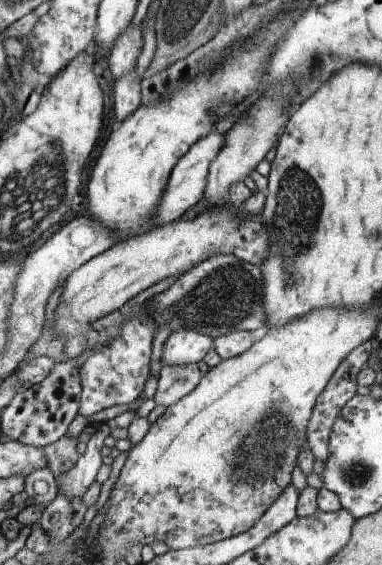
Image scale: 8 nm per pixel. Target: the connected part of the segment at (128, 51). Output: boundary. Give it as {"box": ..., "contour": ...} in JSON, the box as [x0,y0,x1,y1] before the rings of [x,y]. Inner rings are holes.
{"box":[108,24,144,81],"contour":[[[141,24],[126,28],[126,32],[116,40],[114,48],[108,58],[109,70],[115,81],[120,80],[122,76],[130,74],[138,64],[138,58],[142,54],[144,38],[142,38]]]}

